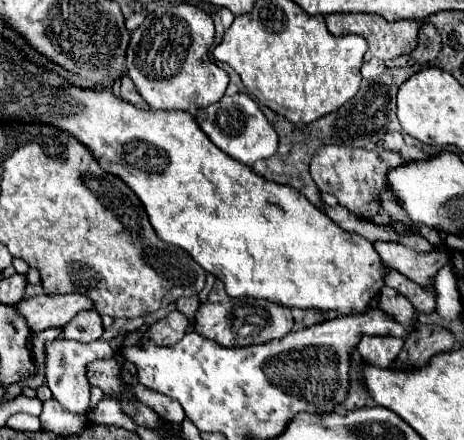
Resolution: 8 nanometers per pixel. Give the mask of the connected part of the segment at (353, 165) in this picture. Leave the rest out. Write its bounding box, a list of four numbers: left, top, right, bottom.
[311,147,439,245]

